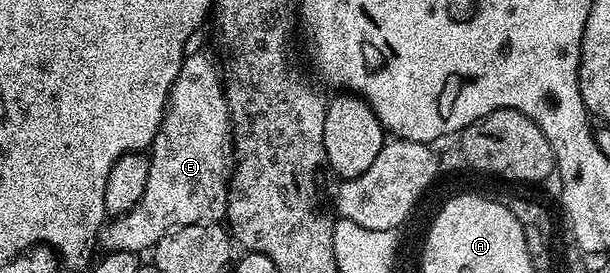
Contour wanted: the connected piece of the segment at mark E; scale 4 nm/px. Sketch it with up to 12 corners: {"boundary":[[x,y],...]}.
{"boundary":[[184,56],[151,140],[145,195],[101,230],[142,254],[227,215],[224,74]]}

